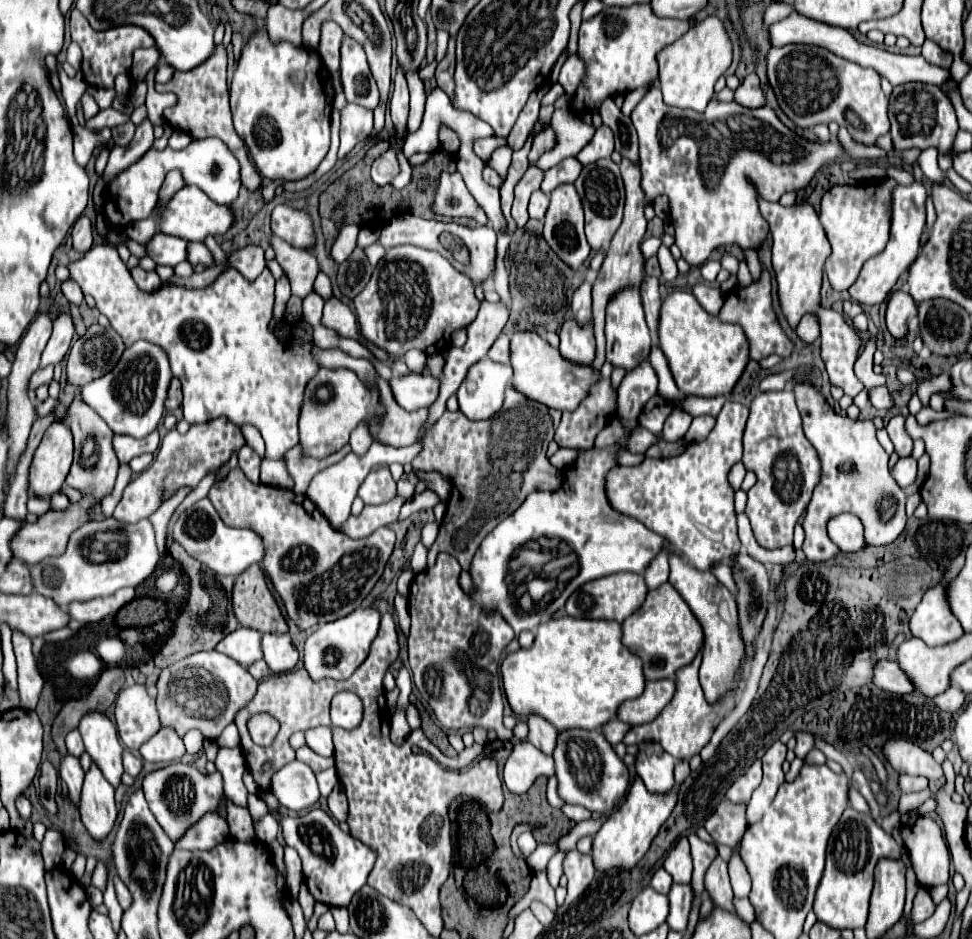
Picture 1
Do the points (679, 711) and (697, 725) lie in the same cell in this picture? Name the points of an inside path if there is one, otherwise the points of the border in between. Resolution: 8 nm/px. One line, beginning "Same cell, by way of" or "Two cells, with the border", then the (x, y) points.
Same cell, by way of (692, 722)

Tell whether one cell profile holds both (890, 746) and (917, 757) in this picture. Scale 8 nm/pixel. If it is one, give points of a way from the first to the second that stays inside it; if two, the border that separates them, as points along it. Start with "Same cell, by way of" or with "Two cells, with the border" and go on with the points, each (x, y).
Same cell, by way of (904, 756)

